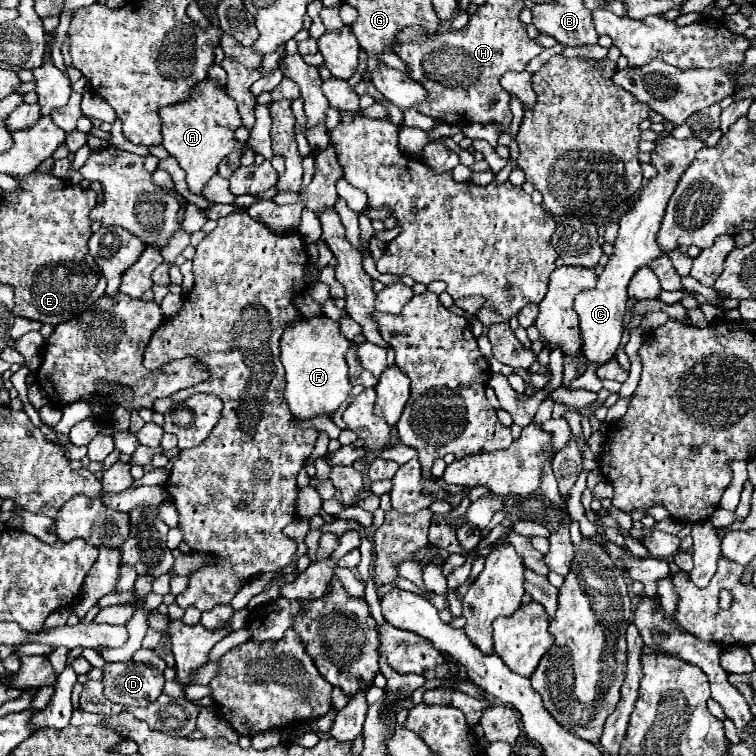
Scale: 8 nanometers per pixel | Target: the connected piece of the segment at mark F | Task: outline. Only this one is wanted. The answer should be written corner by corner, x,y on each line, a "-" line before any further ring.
326,316
310,320
304,318
284,330
280,344
280,360
286,370
284,398
296,418
310,420
316,416
334,414
338,406
348,398
352,390
348,380
348,366
344,360
348,344
350,342
340,334
338,322

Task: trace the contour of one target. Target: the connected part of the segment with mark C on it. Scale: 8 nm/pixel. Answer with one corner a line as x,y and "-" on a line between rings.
672,134
660,136
656,140
656,148
652,152
652,166
658,170
658,176
652,178
642,188
642,194
636,200
636,204
632,206
632,210
626,212
626,216
622,216
618,240
614,244
614,256
608,260
604,272
598,276
596,288
592,288
588,292
580,292
580,296
576,296
574,308
580,316
580,328
582,328
582,340
584,340
582,348
584,348
584,356
588,362
604,364
610,358
614,358
614,352
618,350
622,330
624,330
622,322
624,322
624,312
626,312
626,302
628,302
626,288
628,288
632,276
642,266
648,266
648,262
656,260
662,254
656,244
656,232
660,228
666,204
668,204
680,176
684,174
688,164
692,164
692,160
696,158
696,152
702,146
704,144
696,138
676,140

